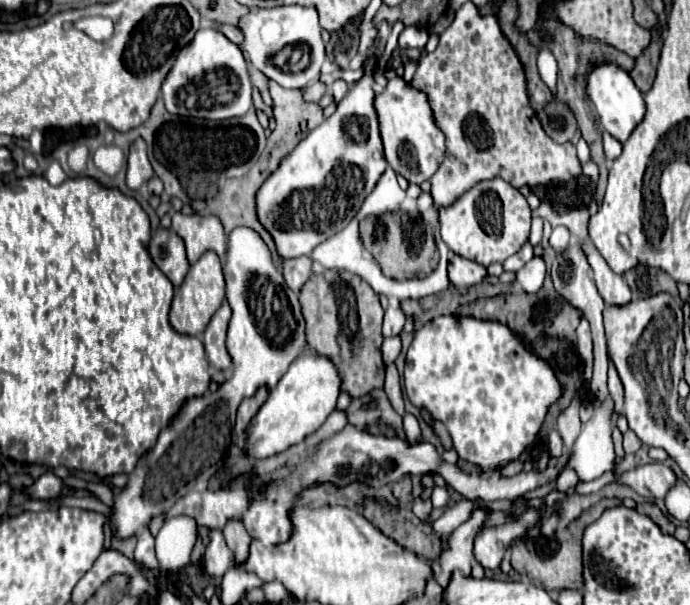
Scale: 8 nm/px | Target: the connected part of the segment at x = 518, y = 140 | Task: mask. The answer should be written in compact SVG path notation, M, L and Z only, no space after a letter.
M472 1L464 3L456 11L452 25L440 35L436 51L426 53L426 57L420 61L412 85L428 93L436 123L440 125L448 141L446 159L432 177L434 207L450 205L452 201L456 201L456 197L472 189L478 181L486 179L502 177L518 189L522 185L534 187L546 183L566 183L582 173L582 165L576 157L576 147L572 143L558 145L544 133L528 101L524 67L510 41L504 37L498 19L494 15L482 17Z

